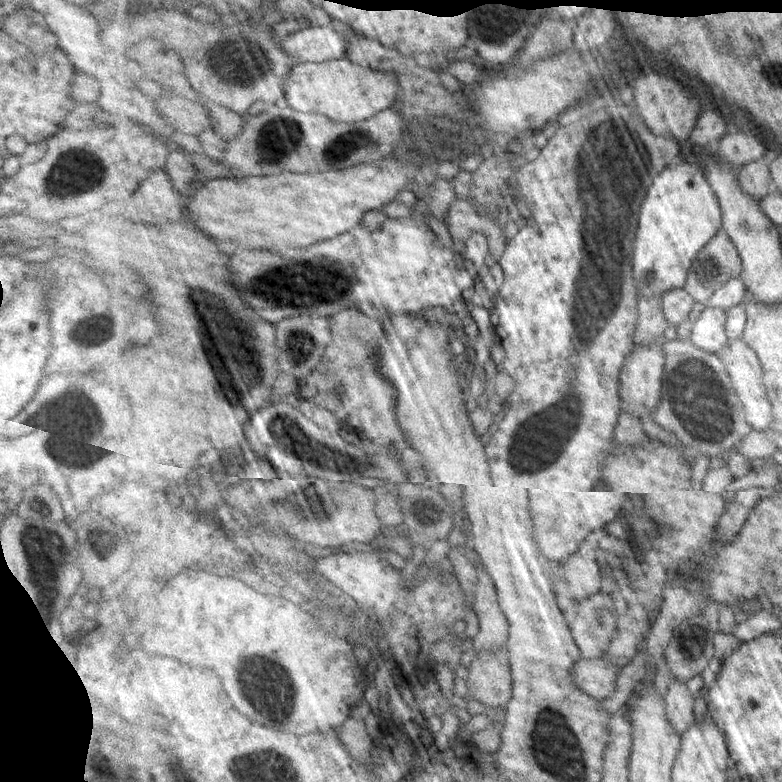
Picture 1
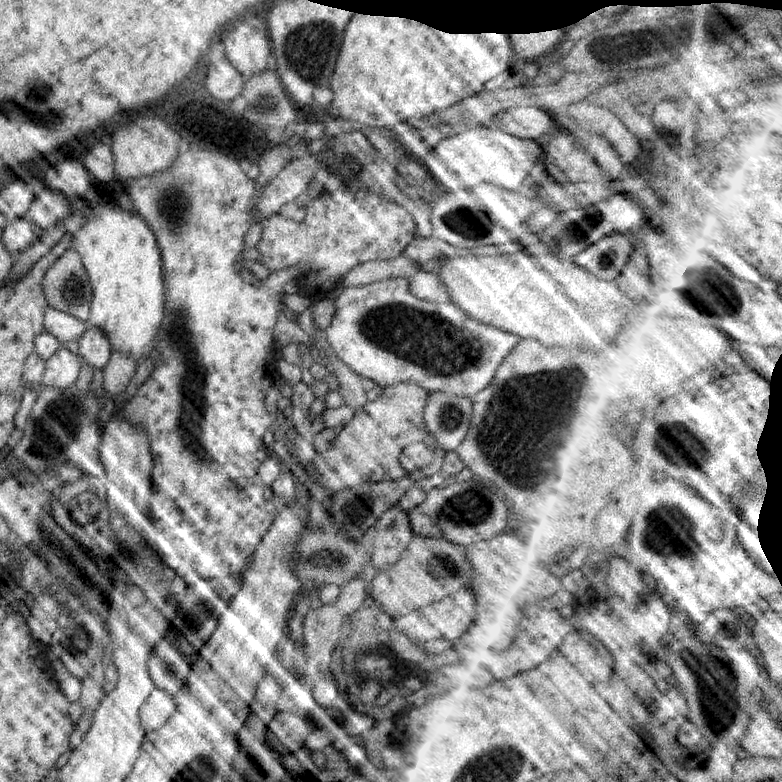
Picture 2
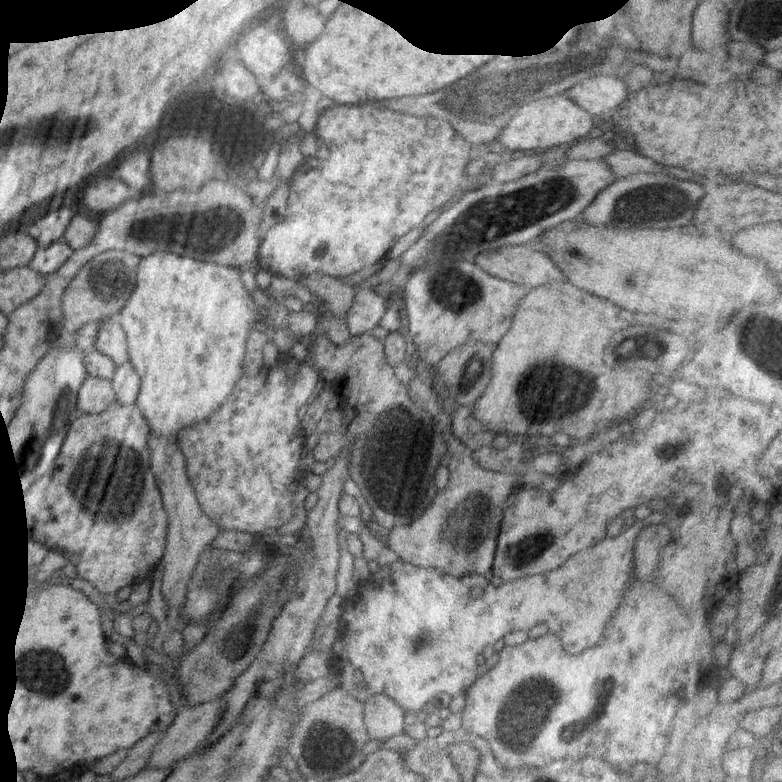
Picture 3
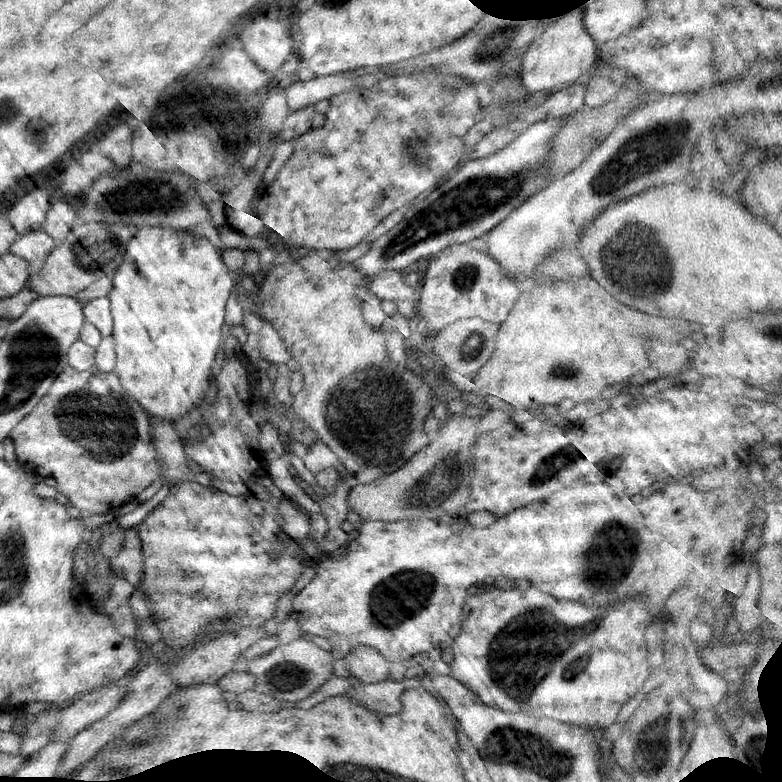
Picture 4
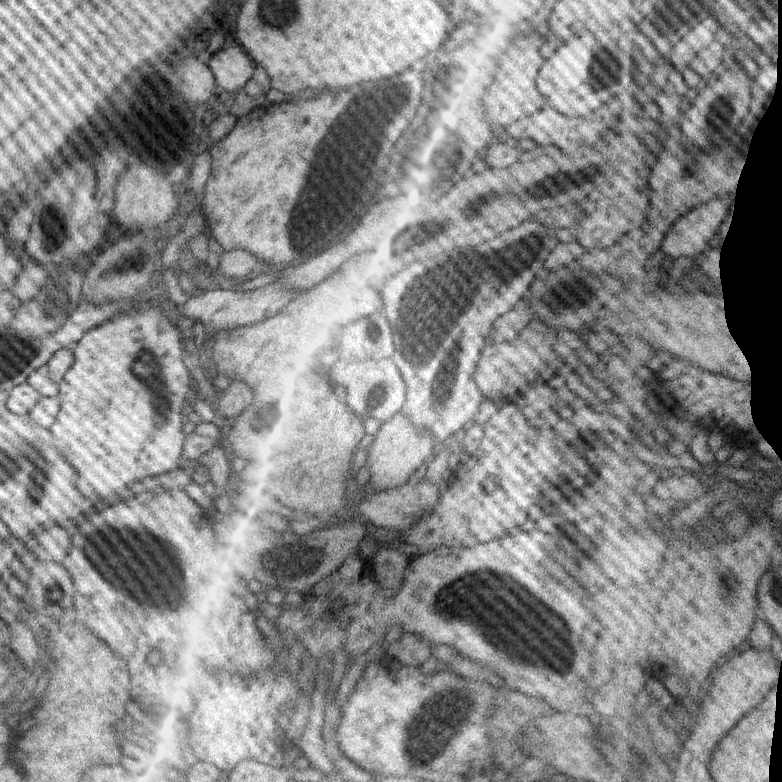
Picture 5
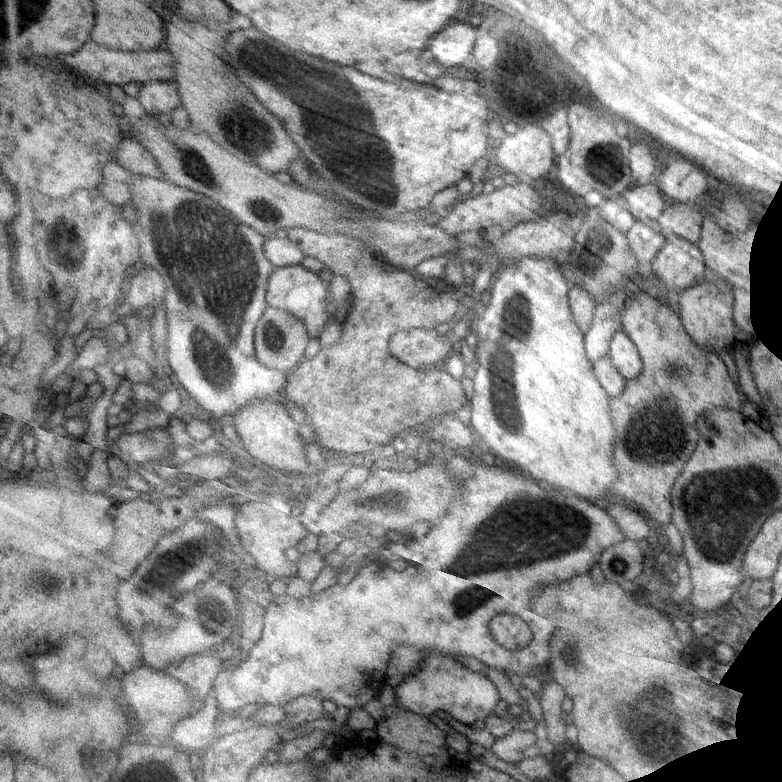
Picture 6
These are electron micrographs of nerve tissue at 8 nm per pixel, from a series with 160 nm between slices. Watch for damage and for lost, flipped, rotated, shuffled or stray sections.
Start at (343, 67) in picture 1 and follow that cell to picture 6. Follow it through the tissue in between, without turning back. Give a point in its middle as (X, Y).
(127, 21)

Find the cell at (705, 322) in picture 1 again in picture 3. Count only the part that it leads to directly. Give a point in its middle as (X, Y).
(92, 395)

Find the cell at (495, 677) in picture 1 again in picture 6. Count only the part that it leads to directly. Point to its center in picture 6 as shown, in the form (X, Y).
(409, 731)

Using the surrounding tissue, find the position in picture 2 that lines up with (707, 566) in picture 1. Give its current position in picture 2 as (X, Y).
(78, 582)

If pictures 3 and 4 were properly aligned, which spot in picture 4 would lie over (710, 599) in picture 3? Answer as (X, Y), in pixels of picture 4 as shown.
(730, 564)

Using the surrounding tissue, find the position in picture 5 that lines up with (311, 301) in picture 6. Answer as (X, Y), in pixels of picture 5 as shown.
(344, 357)

